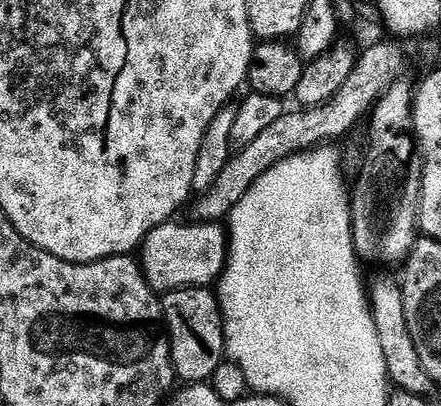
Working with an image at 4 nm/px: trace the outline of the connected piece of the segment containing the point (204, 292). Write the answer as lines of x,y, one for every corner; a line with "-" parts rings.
207,287
180,288
161,297
161,315
165,319
171,346
172,367
183,383
209,381
224,360
224,328
217,295

